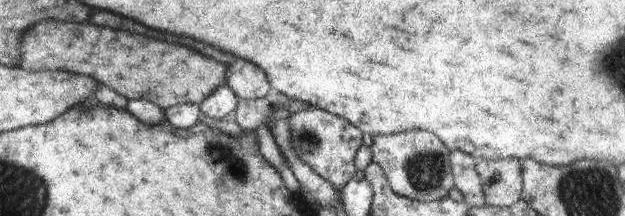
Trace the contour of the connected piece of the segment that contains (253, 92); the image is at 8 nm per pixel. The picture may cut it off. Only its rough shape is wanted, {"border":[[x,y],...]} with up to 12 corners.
{"border":[[236,61],[227,76],[239,99],[268,98],[272,87],[264,71]]}

